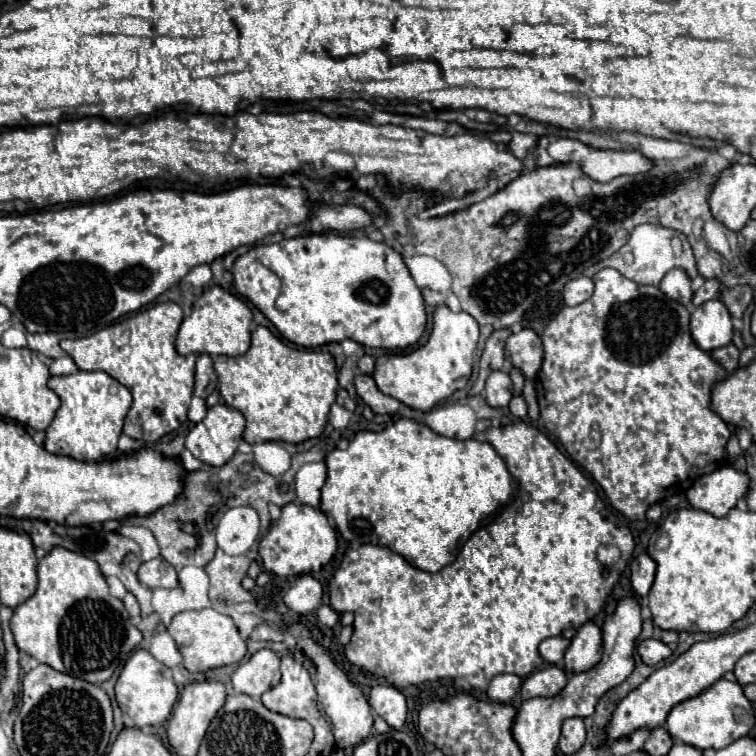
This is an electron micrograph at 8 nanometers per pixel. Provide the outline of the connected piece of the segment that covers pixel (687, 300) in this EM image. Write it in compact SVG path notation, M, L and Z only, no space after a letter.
M675 268L675 270L669 270L665 274L665 278L661 280L659 284L661 292L665 292L665 296L669 296L671 300L677 300L681 302L683 306L689 306L691 304L691 298L693 298L693 290L691 290L691 280L689 276Z

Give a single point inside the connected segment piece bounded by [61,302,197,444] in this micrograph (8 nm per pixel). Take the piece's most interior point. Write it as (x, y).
(143, 358)

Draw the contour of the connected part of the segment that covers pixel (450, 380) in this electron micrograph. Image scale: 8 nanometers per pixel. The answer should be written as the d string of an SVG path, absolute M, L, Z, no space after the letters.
M437 306L433 314L433 332L425 346L407 354L389 354L377 358L375 384L387 396L407 404L413 410L427 412L453 392L467 386L473 370L473 356L479 340L479 326L467 312L451 312L447 306Z

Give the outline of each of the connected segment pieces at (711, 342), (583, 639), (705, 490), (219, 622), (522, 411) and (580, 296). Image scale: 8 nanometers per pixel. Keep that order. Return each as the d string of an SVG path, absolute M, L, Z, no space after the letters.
M709 300L697 306L691 312L689 328L693 342L705 352L727 346L733 338L731 316L721 300Z
M587 622L579 628L577 636L571 640L569 650L565 652L565 672L577 674L587 672L601 660L601 630L595 622Z
M721 466L693 482L687 490L687 500L693 508L709 512L717 518L725 516L739 498L749 490L749 476L731 466Z
M213 608L179 612L177 616L173 616L173 622L167 628L167 632L177 642L177 648L183 654L183 666L189 672L205 674L207 670L237 664L237 662L243 660L243 656L247 652L245 640L239 636L239 630L237 630L235 622L231 620L231 616L221 614L221 612L213 610Z
M515 396L515 398L511 400L511 404L509 404L509 410L511 410L513 416L525 418L525 416L527 416L527 404L525 404L523 396Z
M587 276L569 280L569 284L565 284L565 288L563 288L565 306L577 306L577 304L585 302L591 294L593 294L593 280Z

